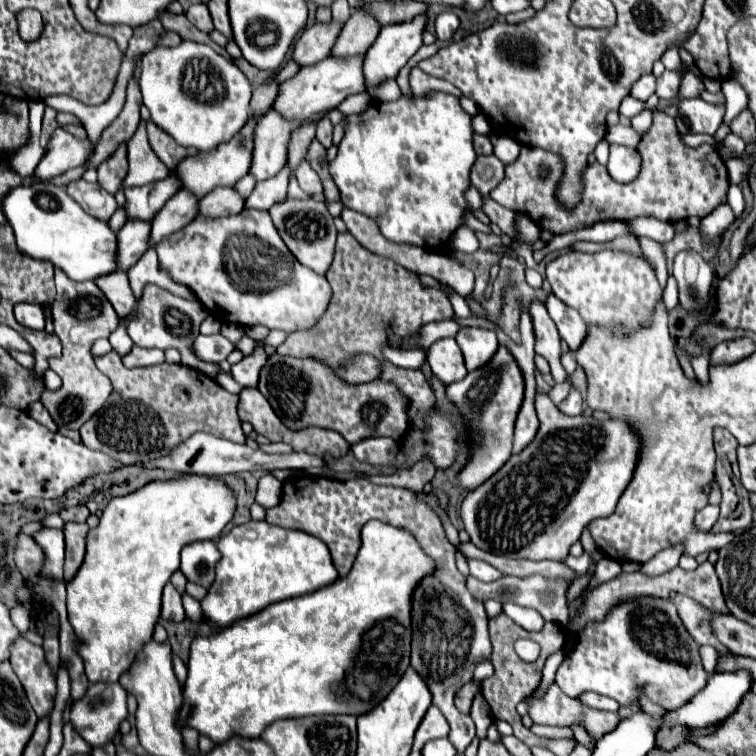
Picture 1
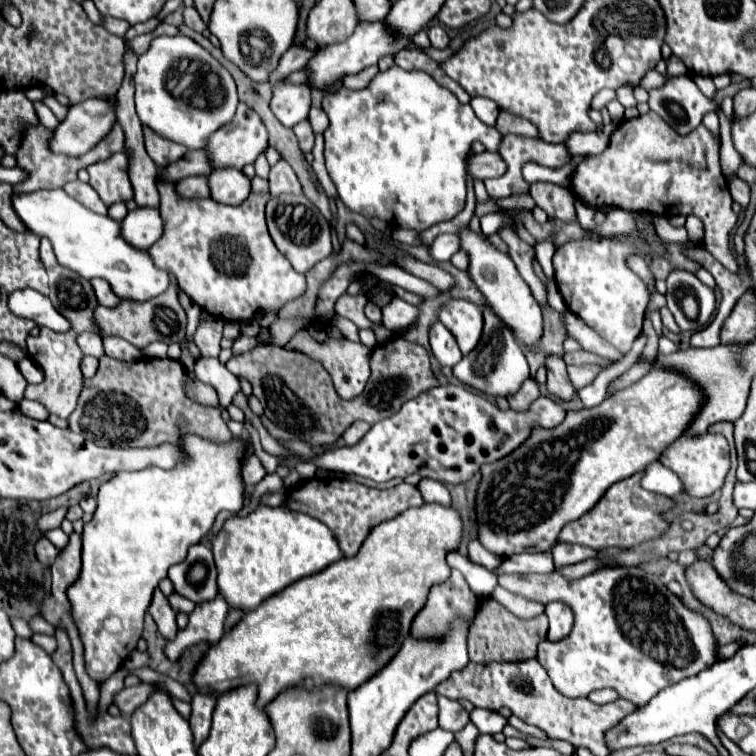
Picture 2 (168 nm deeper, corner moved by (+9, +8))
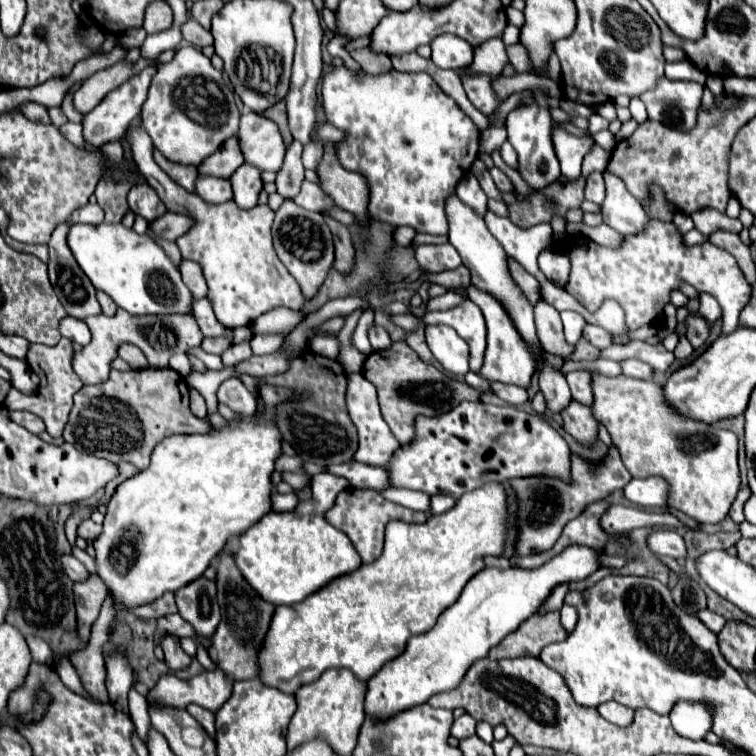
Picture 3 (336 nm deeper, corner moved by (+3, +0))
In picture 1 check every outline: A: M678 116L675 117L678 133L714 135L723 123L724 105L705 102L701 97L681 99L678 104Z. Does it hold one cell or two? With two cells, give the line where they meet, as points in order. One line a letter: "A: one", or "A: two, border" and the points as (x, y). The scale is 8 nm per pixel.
A: one

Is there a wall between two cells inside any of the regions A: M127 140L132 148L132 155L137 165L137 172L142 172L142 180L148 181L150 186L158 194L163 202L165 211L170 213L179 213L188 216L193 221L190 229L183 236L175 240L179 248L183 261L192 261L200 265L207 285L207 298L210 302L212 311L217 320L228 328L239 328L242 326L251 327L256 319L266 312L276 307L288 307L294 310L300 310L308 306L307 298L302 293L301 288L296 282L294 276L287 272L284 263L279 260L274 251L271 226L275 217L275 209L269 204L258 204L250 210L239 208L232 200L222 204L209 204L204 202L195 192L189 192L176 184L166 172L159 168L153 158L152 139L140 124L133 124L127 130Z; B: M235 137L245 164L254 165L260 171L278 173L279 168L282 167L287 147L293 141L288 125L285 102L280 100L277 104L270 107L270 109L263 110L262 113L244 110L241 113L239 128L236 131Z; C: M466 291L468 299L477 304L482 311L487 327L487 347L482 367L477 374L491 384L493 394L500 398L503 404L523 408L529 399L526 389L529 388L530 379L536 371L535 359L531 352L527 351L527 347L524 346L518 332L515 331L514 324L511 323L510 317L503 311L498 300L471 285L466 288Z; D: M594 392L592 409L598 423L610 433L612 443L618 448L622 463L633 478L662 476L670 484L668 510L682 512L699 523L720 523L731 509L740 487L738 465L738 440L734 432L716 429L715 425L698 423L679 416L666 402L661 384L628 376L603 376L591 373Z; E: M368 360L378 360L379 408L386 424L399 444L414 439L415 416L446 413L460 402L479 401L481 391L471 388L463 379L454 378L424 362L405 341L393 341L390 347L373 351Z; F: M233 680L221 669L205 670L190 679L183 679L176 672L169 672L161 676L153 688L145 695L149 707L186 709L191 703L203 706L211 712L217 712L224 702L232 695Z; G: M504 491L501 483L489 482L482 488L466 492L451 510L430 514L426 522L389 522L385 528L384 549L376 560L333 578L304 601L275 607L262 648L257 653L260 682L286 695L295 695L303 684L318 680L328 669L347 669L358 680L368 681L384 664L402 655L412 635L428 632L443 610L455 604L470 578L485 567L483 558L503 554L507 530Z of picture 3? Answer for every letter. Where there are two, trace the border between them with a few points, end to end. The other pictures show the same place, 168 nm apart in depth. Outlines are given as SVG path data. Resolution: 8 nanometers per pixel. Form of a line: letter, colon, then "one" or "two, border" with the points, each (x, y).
A: one
B: two, border (260, 115), (268, 117), (276, 124), (282, 141), (287, 146)
C: two, border (491, 385), (494, 382), (501, 382), (514, 384), (525, 389)
D: one
E: one
F: one
G: one

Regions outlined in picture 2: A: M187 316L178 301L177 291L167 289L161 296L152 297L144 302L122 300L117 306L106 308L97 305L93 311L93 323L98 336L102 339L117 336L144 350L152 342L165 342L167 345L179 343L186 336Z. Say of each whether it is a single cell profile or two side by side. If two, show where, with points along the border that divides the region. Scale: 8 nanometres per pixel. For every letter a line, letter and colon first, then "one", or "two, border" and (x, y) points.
A: one

